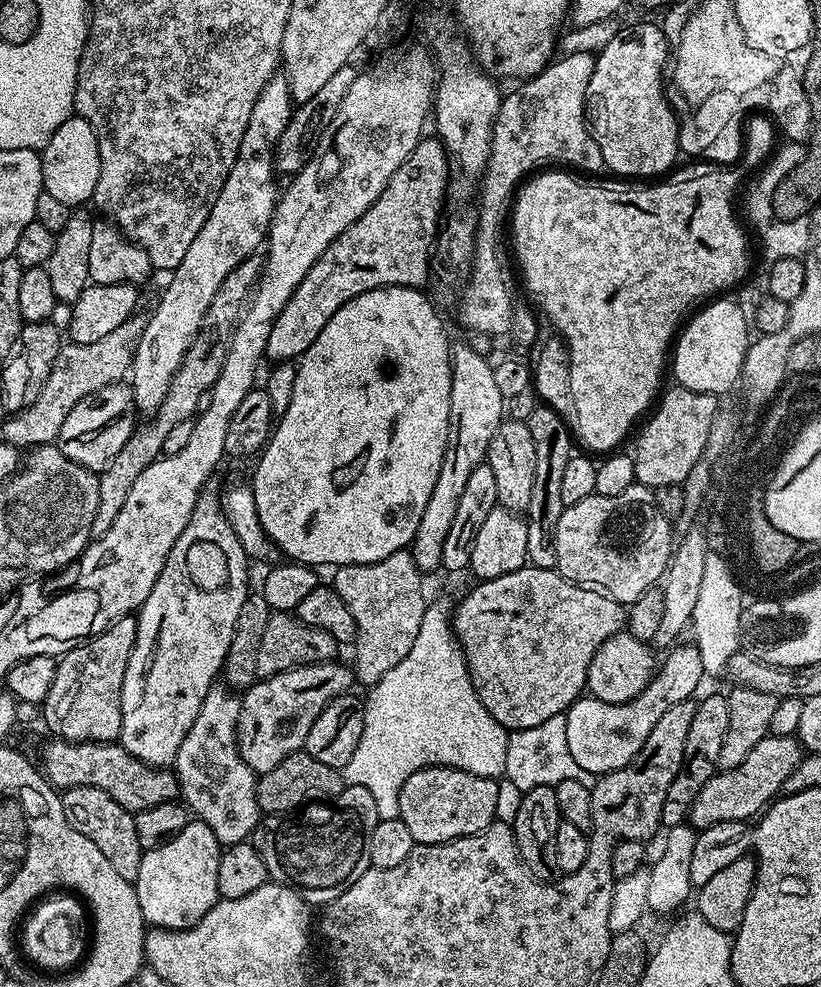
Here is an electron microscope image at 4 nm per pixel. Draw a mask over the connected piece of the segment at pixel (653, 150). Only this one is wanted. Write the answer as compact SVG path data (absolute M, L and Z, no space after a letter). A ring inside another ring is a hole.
M632 24L621 27L614 38L610 38L610 42L606 42L604 48L599 49L595 53L596 65L594 66L594 74L590 78L590 86L588 87L587 103L590 105L590 127L593 136L596 137L598 146L602 150L602 158L604 159L604 168L607 171L617 172L620 176L632 176L628 178L660 178L664 171L675 162L676 156L680 152L679 146L679 123L676 113L673 112L671 105L665 96L665 75L666 69L669 67L670 61L670 44L664 37L664 32L656 24Z

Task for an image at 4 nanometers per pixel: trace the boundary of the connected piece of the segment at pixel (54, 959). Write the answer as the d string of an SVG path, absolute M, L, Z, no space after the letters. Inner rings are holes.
M58 894L41 901L23 923L20 932L23 955L30 962L32 960L36 965L48 970L75 967L83 959L86 950L84 920L86 924L86 908L77 897Z

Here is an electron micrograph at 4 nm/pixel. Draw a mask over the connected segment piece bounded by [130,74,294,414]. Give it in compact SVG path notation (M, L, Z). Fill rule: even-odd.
M272 76L270 82L266 82L262 94L258 94L254 110L250 110L250 122L246 122L246 130L238 146L238 158L234 158L234 166L206 222L202 222L198 238L190 242L186 258L182 258L177 268L171 269L169 276L172 277L169 278L152 317L144 320L144 329L136 343L136 353L130 369L132 393L141 413L151 414L158 410L158 406L162 406L162 398L166 398L170 382L174 374L178 374L206 318L206 310L210 310L210 302L214 302L214 294L218 294L218 286L222 286L226 274L230 274L230 270L234 270L234 266L238 266L246 258L261 251L268 228L272 225L272 212L276 209L278 199L275 180L278 138L282 138L282 130L286 130L293 111L294 101L287 76Z

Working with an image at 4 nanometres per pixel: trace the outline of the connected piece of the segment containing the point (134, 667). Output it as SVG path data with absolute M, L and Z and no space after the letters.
M211 490L201 492L186 530L178 534L178 542L174 542L166 566L162 566L154 590L150 590L150 598L146 598L136 616L136 645L122 682L122 730L118 741L134 758L155 768L175 765L182 738L186 738L190 726L194 726L194 718L198 718L206 694L225 667L238 613L250 595L248 564L250 558L224 517L218 496Z

